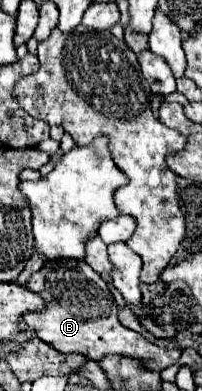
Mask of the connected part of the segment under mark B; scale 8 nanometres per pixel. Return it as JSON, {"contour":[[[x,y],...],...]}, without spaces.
{"contour":[[[47,261],[41,271],[37,271],[33,279],[27,281],[27,289],[39,293],[45,299],[47,309],[41,313],[25,313],[23,321],[35,331],[37,337],[61,353],[81,353],[93,361],[101,361],[107,355],[131,357],[141,361],[141,365],[149,371],[157,373],[177,363],[181,357],[181,349],[155,345],[143,335],[123,327],[117,319],[117,303],[107,283],[85,261]]]}

